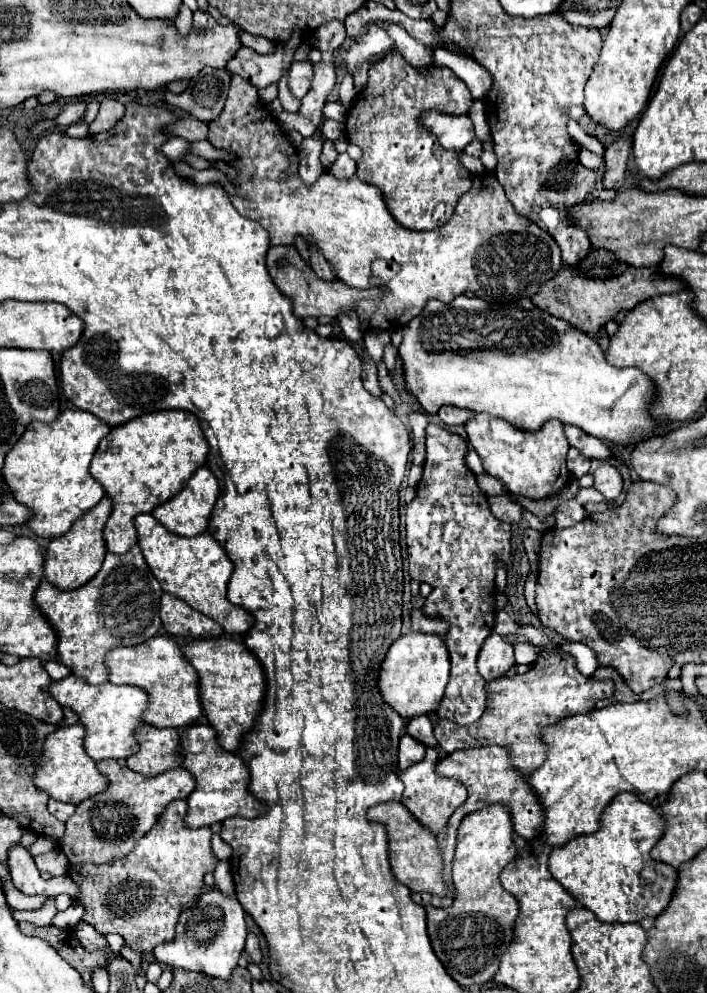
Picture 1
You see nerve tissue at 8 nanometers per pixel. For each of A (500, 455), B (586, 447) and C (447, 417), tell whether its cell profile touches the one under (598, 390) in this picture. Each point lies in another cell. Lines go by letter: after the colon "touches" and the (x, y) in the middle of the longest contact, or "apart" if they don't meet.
A: touches (516, 426)
B: touches (588, 434)
C: touches (456, 406)

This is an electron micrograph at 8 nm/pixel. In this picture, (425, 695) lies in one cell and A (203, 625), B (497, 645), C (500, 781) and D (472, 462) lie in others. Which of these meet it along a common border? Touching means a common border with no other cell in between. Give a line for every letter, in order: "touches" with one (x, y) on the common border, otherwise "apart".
A: apart
B: apart
C: apart
D: apart

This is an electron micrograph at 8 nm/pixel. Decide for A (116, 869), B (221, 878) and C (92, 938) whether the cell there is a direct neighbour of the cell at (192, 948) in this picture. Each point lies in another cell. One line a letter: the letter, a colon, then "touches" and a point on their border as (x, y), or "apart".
A: touches (176, 922)
B: touches (224, 894)
C: apart

